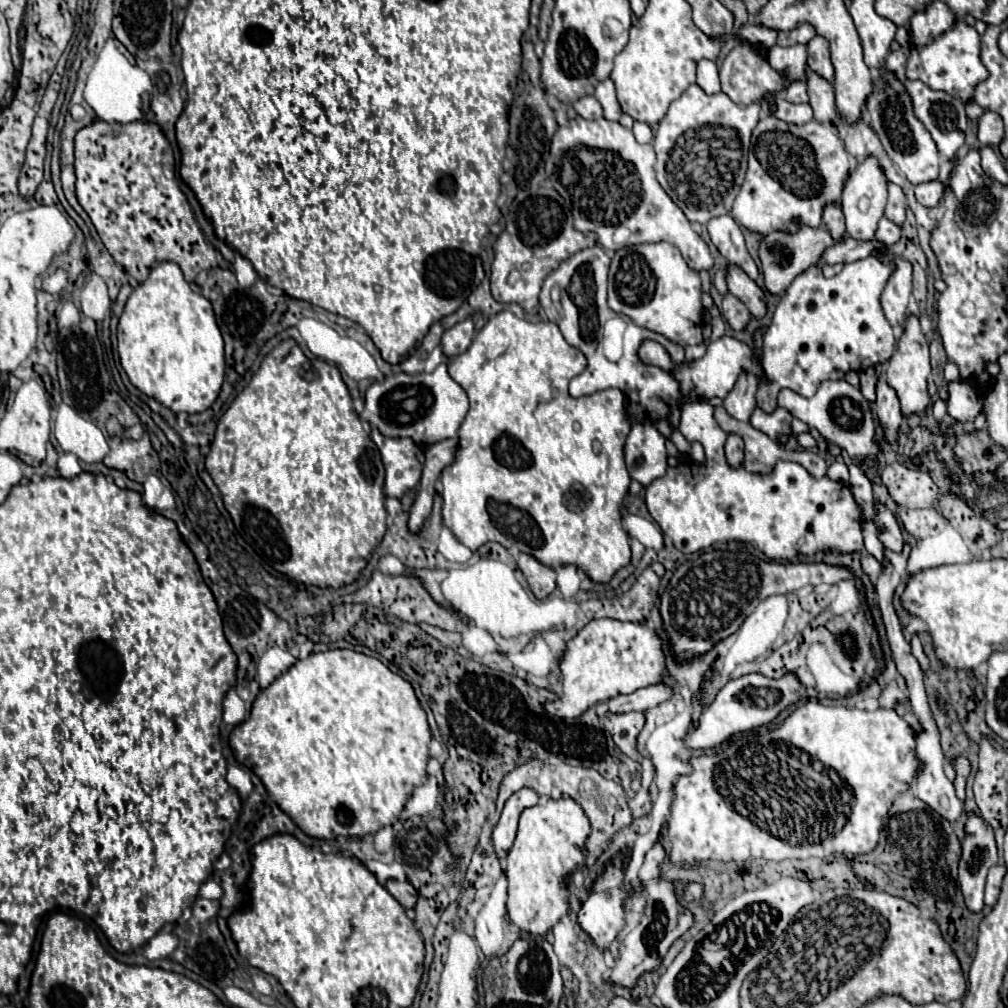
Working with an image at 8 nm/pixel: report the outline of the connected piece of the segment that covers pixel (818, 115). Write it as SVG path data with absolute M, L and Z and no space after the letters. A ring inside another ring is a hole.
M807 68L807 86L809 86L809 98L811 98L809 104L815 112L815 120L821 124L833 122L833 118L837 116L833 86L825 78L813 74L809 68Z

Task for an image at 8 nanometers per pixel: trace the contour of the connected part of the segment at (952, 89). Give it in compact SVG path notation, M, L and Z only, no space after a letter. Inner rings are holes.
M957 20L957 24L935 38L933 44L925 48L913 48L911 56L907 60L907 78L909 80L921 80L931 90L943 90L953 98L959 98L961 102L969 102L973 98L975 86L983 82L989 72L983 66L981 58L981 36L973 26L967 26L963 20Z

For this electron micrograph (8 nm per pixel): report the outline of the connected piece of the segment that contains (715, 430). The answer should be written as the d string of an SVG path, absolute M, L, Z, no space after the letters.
M693 402L685 404L681 410L681 424L679 432L689 442L701 442L705 448L705 464L679 464L677 468L669 468L663 478L653 480L647 486L645 502L647 510L653 520L661 526L663 534L673 542L673 546L681 552L699 552L715 542L729 542L729 540L743 540L755 544L763 550L769 558L775 560L791 560L797 554L815 554L825 550L839 550L839 552L853 552L863 548L863 534L861 534L861 512L853 494L847 484L833 482L827 476L813 478L801 464L795 462L779 462L769 476L761 476L747 472L745 468L731 468L725 462L723 444L727 434L719 428L713 406L709 402Z

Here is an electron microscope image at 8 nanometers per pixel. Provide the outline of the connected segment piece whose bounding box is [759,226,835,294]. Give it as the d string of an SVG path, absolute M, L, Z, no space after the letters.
M801 226L801 230L797 230L795 234L781 234L781 232L767 234L759 244L759 258L763 264L763 276L765 276L767 290L771 294L785 292L789 282L793 282L793 278L797 274L815 266L817 258L821 256L825 246L833 246L833 244L835 244L833 238L829 238L829 234L825 234L825 226L819 226L819 228Z

